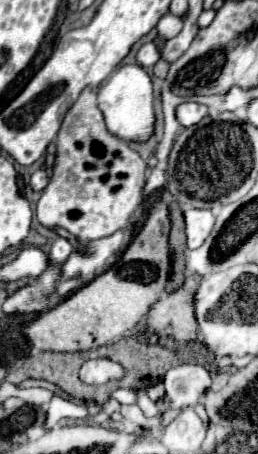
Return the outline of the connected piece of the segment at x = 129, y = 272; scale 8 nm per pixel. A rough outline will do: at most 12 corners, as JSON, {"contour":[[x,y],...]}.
{"contour":[[168,208],[110,270],[42,312],[30,346],[130,336],[170,278]]}

